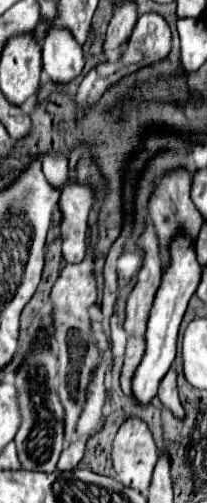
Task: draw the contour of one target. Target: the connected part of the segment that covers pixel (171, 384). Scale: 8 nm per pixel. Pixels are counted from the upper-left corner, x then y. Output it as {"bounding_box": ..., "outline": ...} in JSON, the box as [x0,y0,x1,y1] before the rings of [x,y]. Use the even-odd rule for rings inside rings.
{"bounding_box":[157,370,185,420],"outline":[[[169,370],[167,376],[165,376],[165,378],[161,380],[161,384],[159,384],[159,394],[157,394],[157,398],[161,400],[163,408],[167,408],[175,418],[183,420],[183,418],[185,418],[185,410],[183,410],[183,406],[181,406],[181,402],[179,402],[179,396],[177,396],[175,378],[177,378],[175,370]]]}

